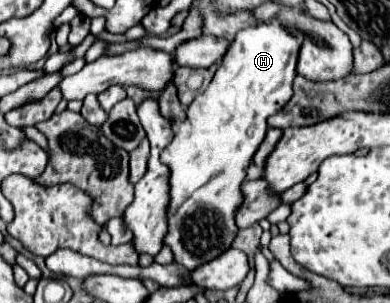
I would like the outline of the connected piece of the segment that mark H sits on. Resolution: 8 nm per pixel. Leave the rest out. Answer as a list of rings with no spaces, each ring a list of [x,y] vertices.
[[[263,21],[255,27],[247,27],[235,35],[231,47],[223,55],[217,73],[213,75],[209,87],[203,95],[187,109],[187,119],[175,127],[175,137],[171,145],[161,153],[161,161],[171,169],[171,201],[169,201],[169,233],[163,239],[171,247],[175,261],[185,265],[189,271],[205,261],[211,261],[223,253],[235,239],[235,209],[241,205],[241,181],[245,179],[245,167],[251,155],[257,151],[259,143],[267,131],[267,119],[275,115],[291,99],[295,65],[299,55],[301,39],[297,39],[279,21]]]

